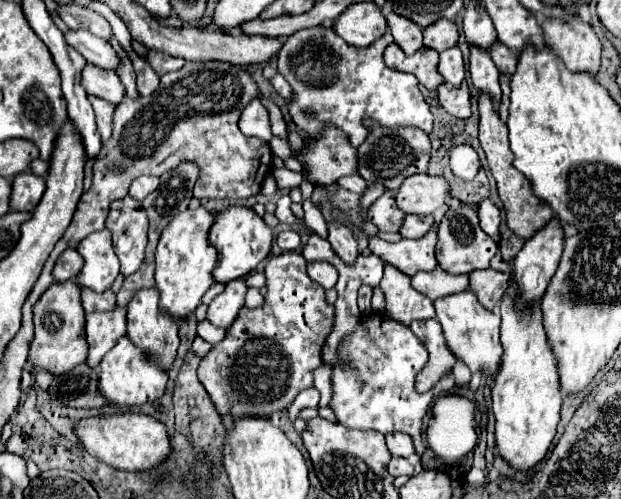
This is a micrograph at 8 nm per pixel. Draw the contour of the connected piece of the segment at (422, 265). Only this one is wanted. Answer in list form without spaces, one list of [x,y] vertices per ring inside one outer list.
[[[434,224],[430,228],[430,232],[418,240],[400,240],[396,244],[384,242],[378,236],[374,236],[370,240],[370,250],[390,262],[392,266],[396,266],[398,270],[402,270],[408,276],[414,276],[420,270],[434,270],[436,268],[436,256],[434,256],[434,248],[436,248],[436,228],[438,224]]]

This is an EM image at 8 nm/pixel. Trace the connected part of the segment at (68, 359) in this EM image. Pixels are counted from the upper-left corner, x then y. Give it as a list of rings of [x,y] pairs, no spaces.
[[[54,282],[34,304],[34,340],[30,344],[28,360],[48,370],[50,374],[70,372],[88,356],[88,344],[84,336],[84,308],[80,304],[80,288],[76,282]]]

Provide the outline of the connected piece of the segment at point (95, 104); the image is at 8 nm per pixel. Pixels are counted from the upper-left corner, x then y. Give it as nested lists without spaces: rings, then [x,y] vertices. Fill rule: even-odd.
[[[88,96],[88,100],[96,112],[96,124],[98,124],[98,132],[102,136],[102,142],[106,142],[112,136],[112,116],[114,116],[116,104],[108,104],[106,100],[100,100],[96,96]]]

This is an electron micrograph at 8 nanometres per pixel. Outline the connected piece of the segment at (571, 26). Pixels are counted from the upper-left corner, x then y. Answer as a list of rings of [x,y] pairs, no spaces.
[[[574,16],[568,22],[546,20],[542,30],[546,48],[560,56],[568,70],[598,74],[602,44],[590,24],[582,24],[580,18]]]

